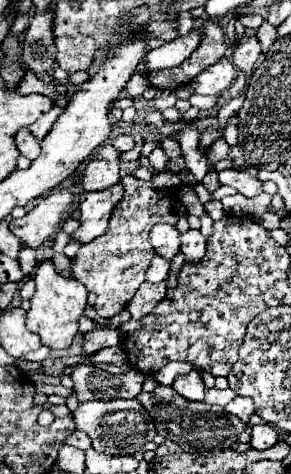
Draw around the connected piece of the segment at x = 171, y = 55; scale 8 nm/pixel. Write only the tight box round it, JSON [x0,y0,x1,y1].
[146,29,202,71]

